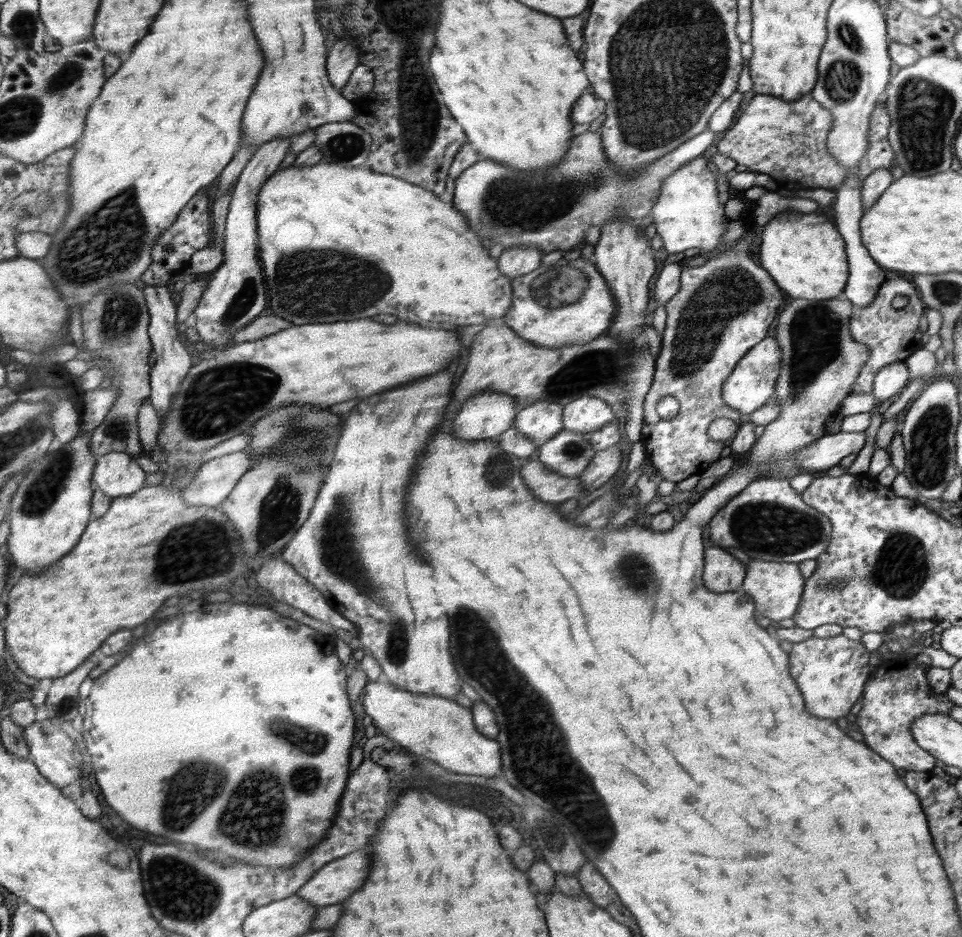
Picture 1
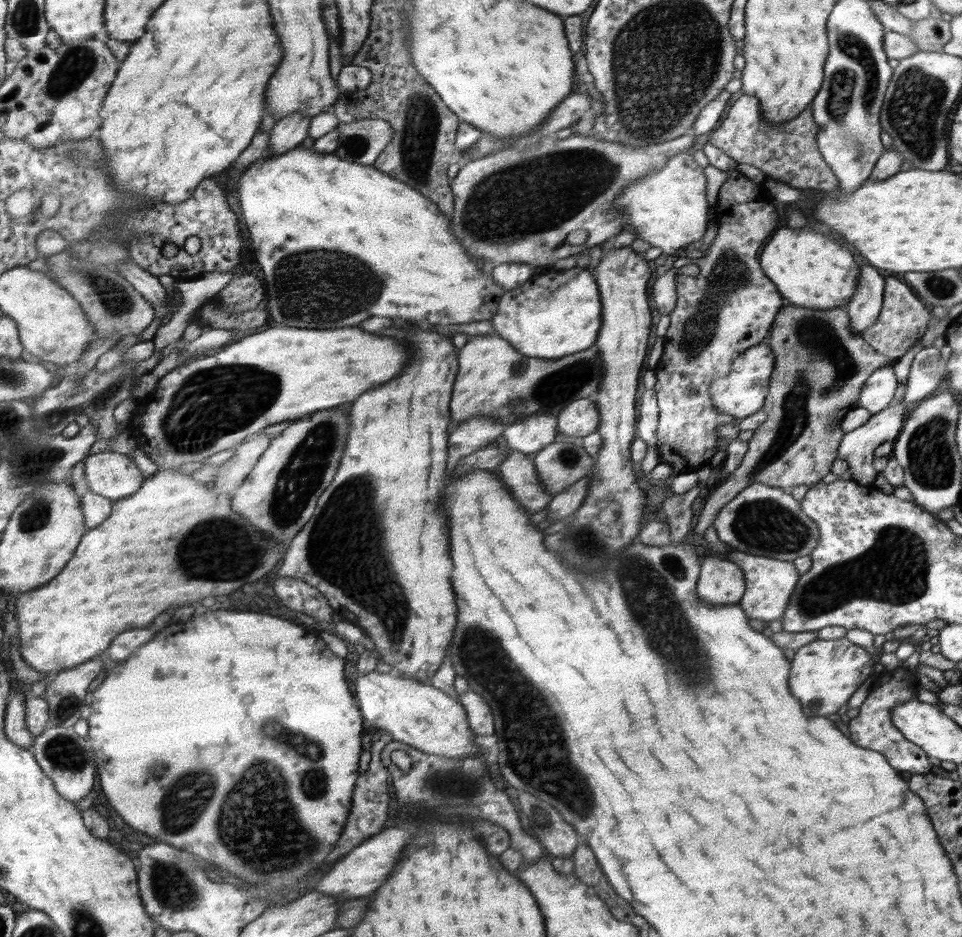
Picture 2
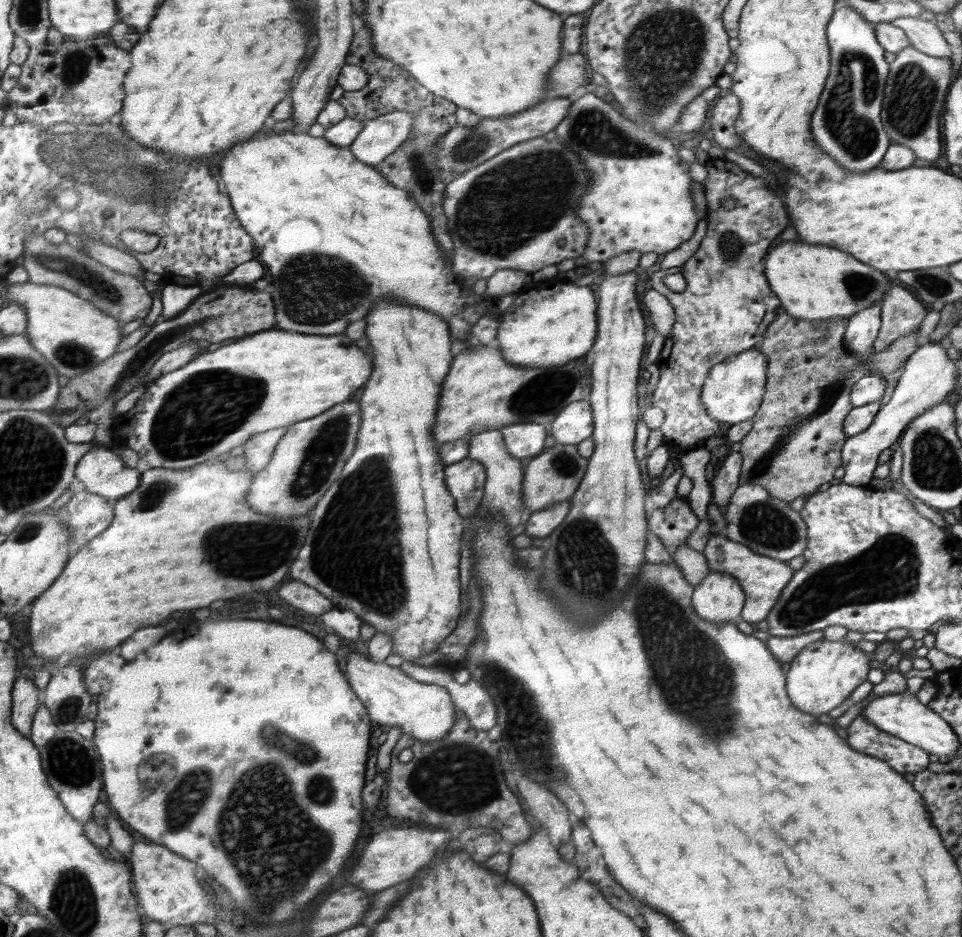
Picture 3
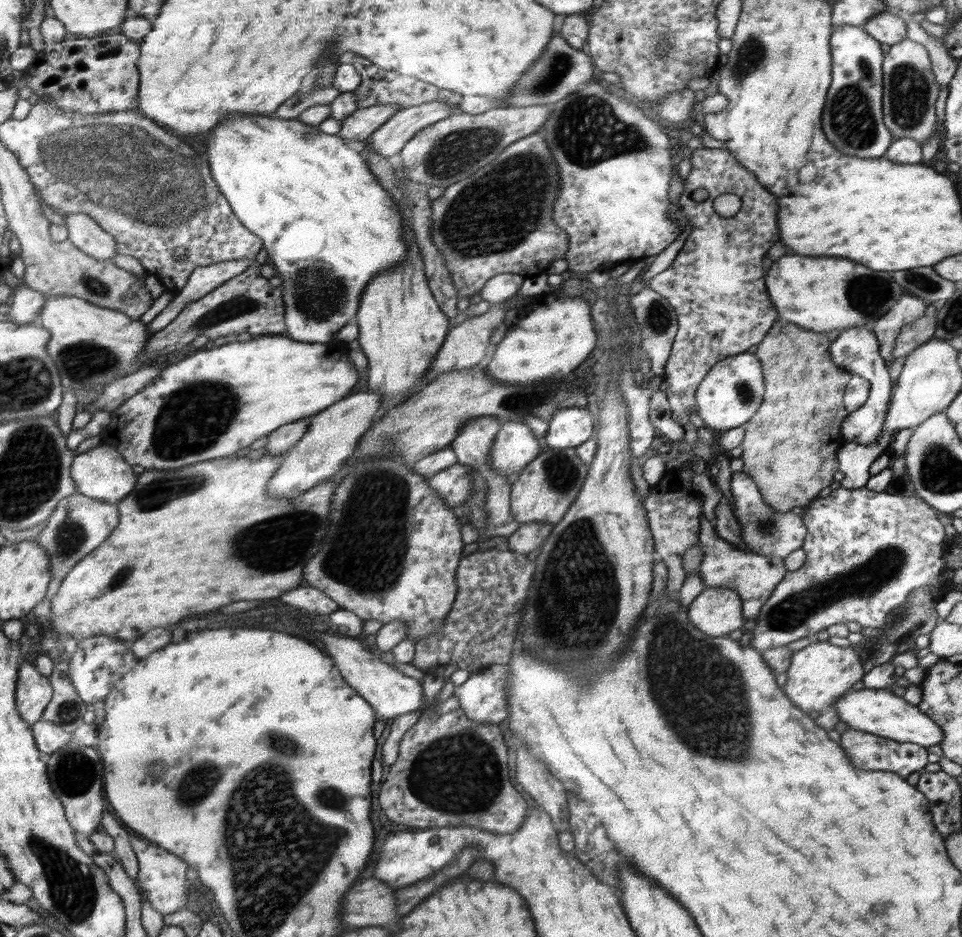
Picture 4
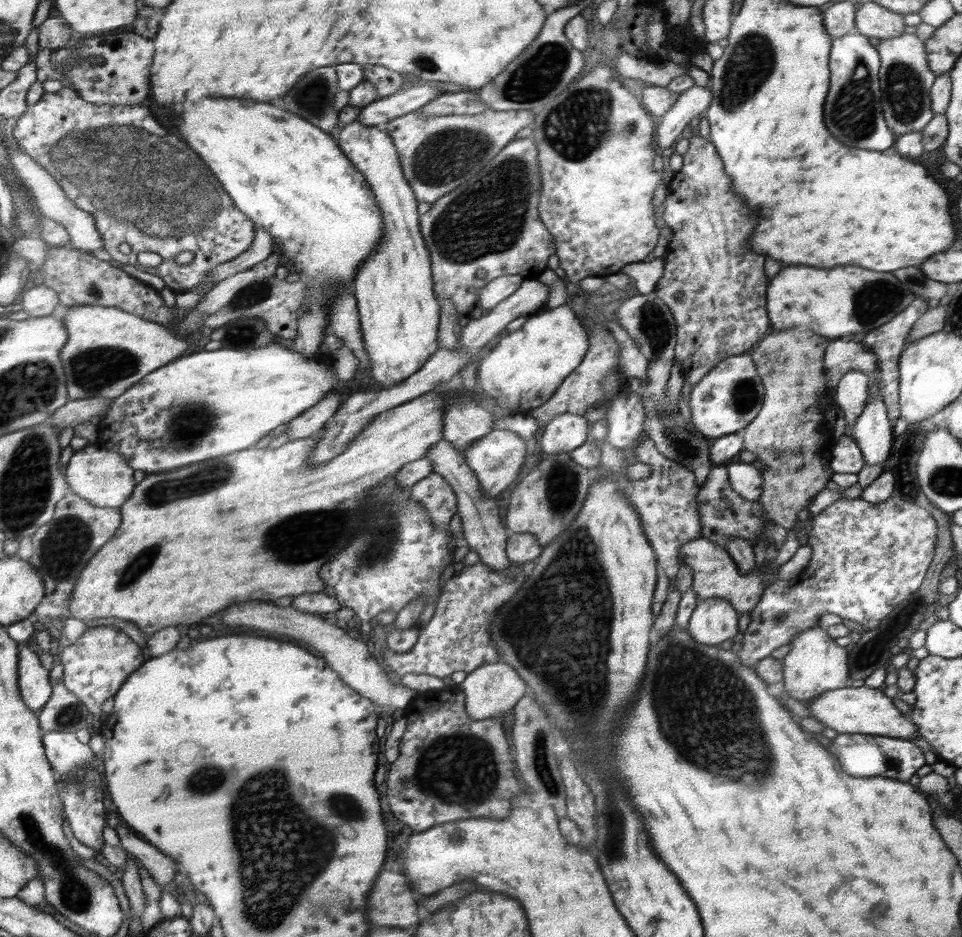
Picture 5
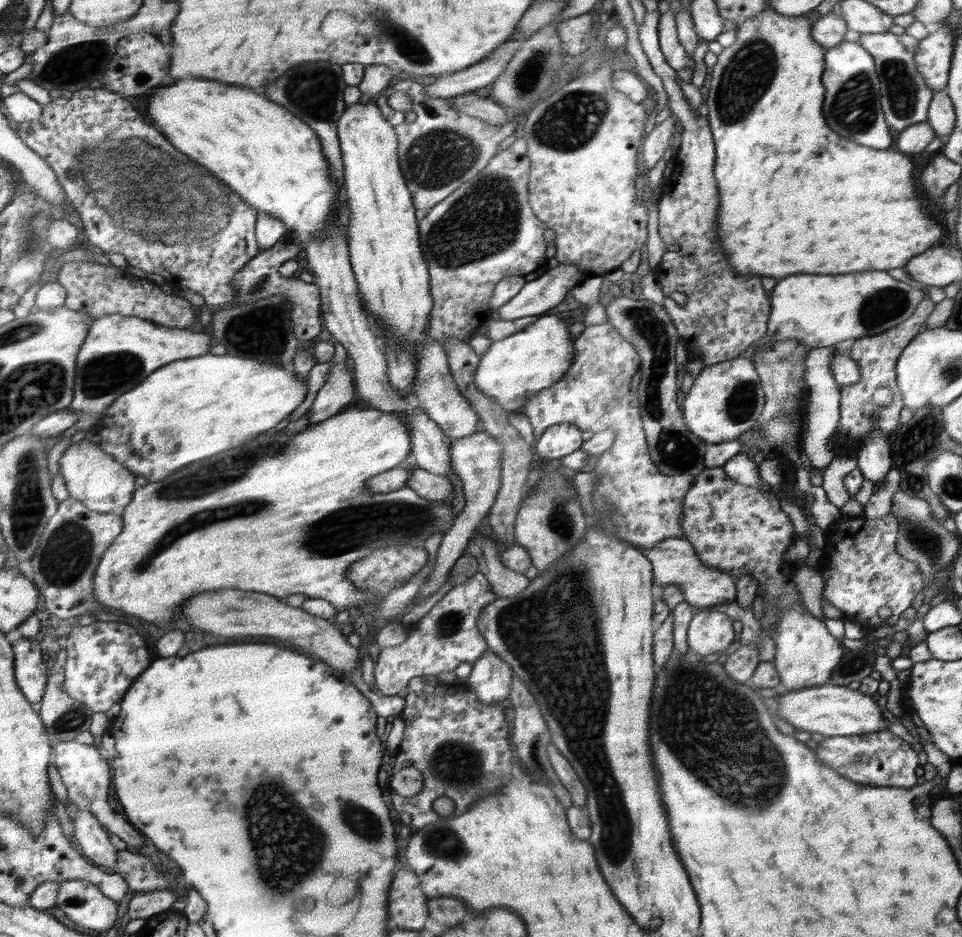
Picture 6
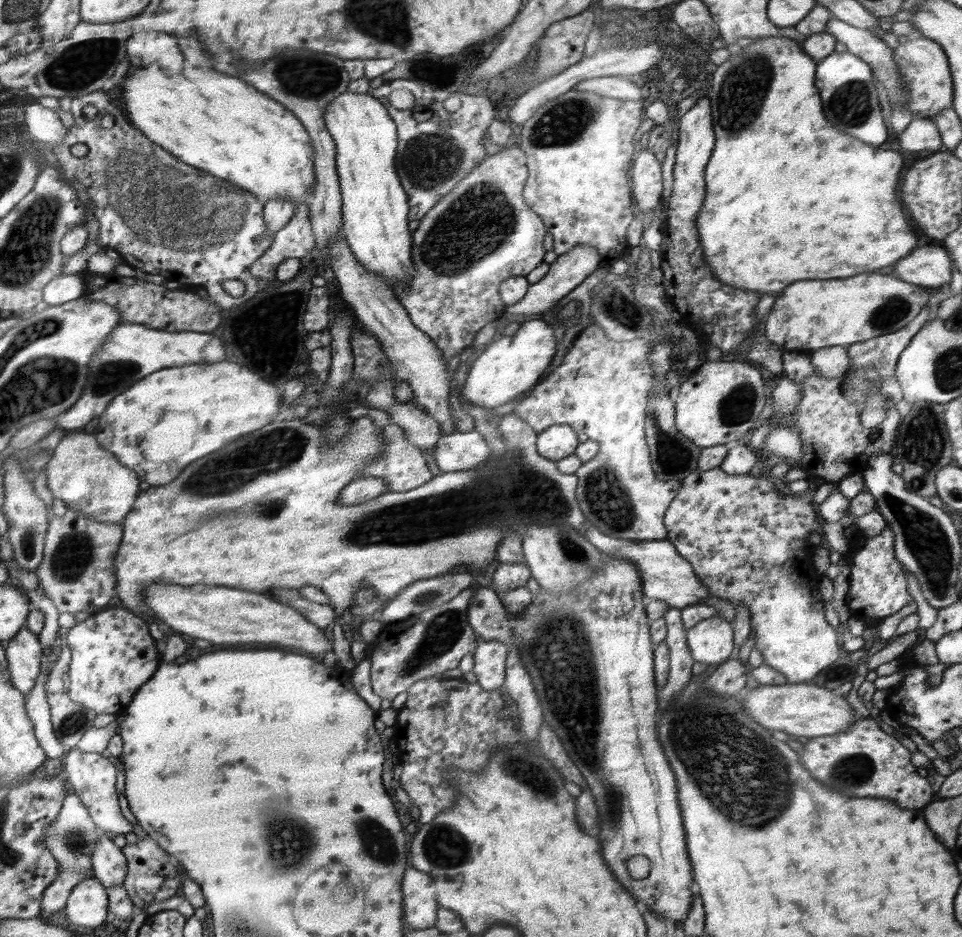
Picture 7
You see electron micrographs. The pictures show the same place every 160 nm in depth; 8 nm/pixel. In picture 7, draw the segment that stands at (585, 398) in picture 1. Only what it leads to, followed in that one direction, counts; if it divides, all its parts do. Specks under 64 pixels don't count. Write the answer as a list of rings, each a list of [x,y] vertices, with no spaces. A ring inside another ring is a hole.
[[[554,425],[540,431],[537,436],[537,452],[540,457],[559,461],[566,456],[574,455],[578,447],[576,432],[567,425]]]

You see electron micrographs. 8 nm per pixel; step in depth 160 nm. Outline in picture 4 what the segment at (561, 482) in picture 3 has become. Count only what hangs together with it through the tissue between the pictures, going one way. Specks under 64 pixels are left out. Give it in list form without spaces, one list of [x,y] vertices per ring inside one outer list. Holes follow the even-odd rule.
[[[574,447],[550,448],[548,452],[536,456],[522,469],[522,474],[512,484],[510,495],[512,518],[521,525],[529,522],[547,522],[553,526],[558,524],[576,500],[588,471],[589,465],[578,458]]]

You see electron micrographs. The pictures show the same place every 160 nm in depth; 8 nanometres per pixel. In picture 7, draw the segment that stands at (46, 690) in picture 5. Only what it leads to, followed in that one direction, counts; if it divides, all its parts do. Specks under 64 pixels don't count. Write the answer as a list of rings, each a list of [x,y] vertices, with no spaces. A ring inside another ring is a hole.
[[[24,629],[6,643],[12,684],[20,688],[20,692],[28,694],[34,686],[36,676],[41,673],[42,646],[38,642],[38,635],[30,629]]]

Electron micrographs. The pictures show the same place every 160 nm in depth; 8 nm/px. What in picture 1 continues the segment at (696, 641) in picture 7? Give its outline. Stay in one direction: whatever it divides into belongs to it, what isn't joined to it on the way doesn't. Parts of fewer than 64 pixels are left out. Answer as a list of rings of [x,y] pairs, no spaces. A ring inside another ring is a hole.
[[[713,546],[704,552],[703,583],[712,592],[740,590],[747,567],[732,556],[727,548]]]

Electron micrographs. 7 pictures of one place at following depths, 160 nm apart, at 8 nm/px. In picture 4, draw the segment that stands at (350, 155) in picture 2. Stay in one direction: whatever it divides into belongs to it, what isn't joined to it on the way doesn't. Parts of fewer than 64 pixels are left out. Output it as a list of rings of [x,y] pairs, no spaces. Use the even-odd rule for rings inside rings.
[[[440,101],[402,108],[364,141],[364,147],[390,158],[399,154],[405,142],[417,132],[456,112],[460,112],[458,105],[450,106]]]

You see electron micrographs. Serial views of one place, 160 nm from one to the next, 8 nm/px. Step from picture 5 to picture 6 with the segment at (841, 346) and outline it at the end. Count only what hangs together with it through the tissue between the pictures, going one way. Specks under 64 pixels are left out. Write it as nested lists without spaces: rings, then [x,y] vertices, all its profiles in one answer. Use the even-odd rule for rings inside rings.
[[[834,345],[827,346],[826,348],[812,349],[804,359],[805,371],[803,374],[806,386],[808,389],[808,424],[807,434],[804,436],[805,440],[802,442],[802,450],[808,456],[814,469],[825,469],[834,458],[836,458],[836,430],[840,424],[840,403],[841,386],[834,380],[831,373],[831,358],[835,357],[836,348]]]

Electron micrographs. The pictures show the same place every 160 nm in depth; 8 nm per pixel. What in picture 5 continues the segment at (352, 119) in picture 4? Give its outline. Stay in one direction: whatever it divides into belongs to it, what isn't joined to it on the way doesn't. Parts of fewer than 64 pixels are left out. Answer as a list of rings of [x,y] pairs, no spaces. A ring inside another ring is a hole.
[[[442,81],[418,83],[418,86],[398,91],[392,96],[377,98],[363,107],[357,119],[365,125],[384,128],[394,117],[418,111],[443,92]]]

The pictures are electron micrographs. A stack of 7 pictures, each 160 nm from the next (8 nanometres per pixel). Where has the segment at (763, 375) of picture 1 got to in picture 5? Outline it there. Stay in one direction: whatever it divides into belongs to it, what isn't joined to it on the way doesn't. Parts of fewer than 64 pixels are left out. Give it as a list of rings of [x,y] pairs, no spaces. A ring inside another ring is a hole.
[[[742,353],[719,362],[706,376],[697,382],[691,391],[689,407],[692,411],[692,426],[702,435],[716,440],[746,428],[760,413],[765,388],[752,357]]]

